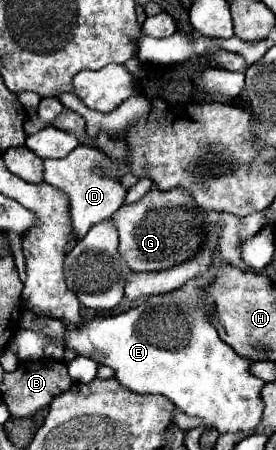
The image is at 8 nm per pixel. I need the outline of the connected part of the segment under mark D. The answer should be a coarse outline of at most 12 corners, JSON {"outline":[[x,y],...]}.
{"outline":[[80,144],[44,160],[44,182],[70,198],[74,240],[108,220],[128,190]]}

